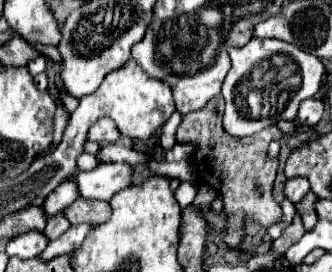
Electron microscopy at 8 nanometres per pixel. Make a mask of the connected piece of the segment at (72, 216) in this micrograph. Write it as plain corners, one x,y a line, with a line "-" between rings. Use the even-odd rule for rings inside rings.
78,198
74,204
70,204
64,210
64,216
72,224
104,224
112,216
112,208
108,202
100,200
88,200
88,198

